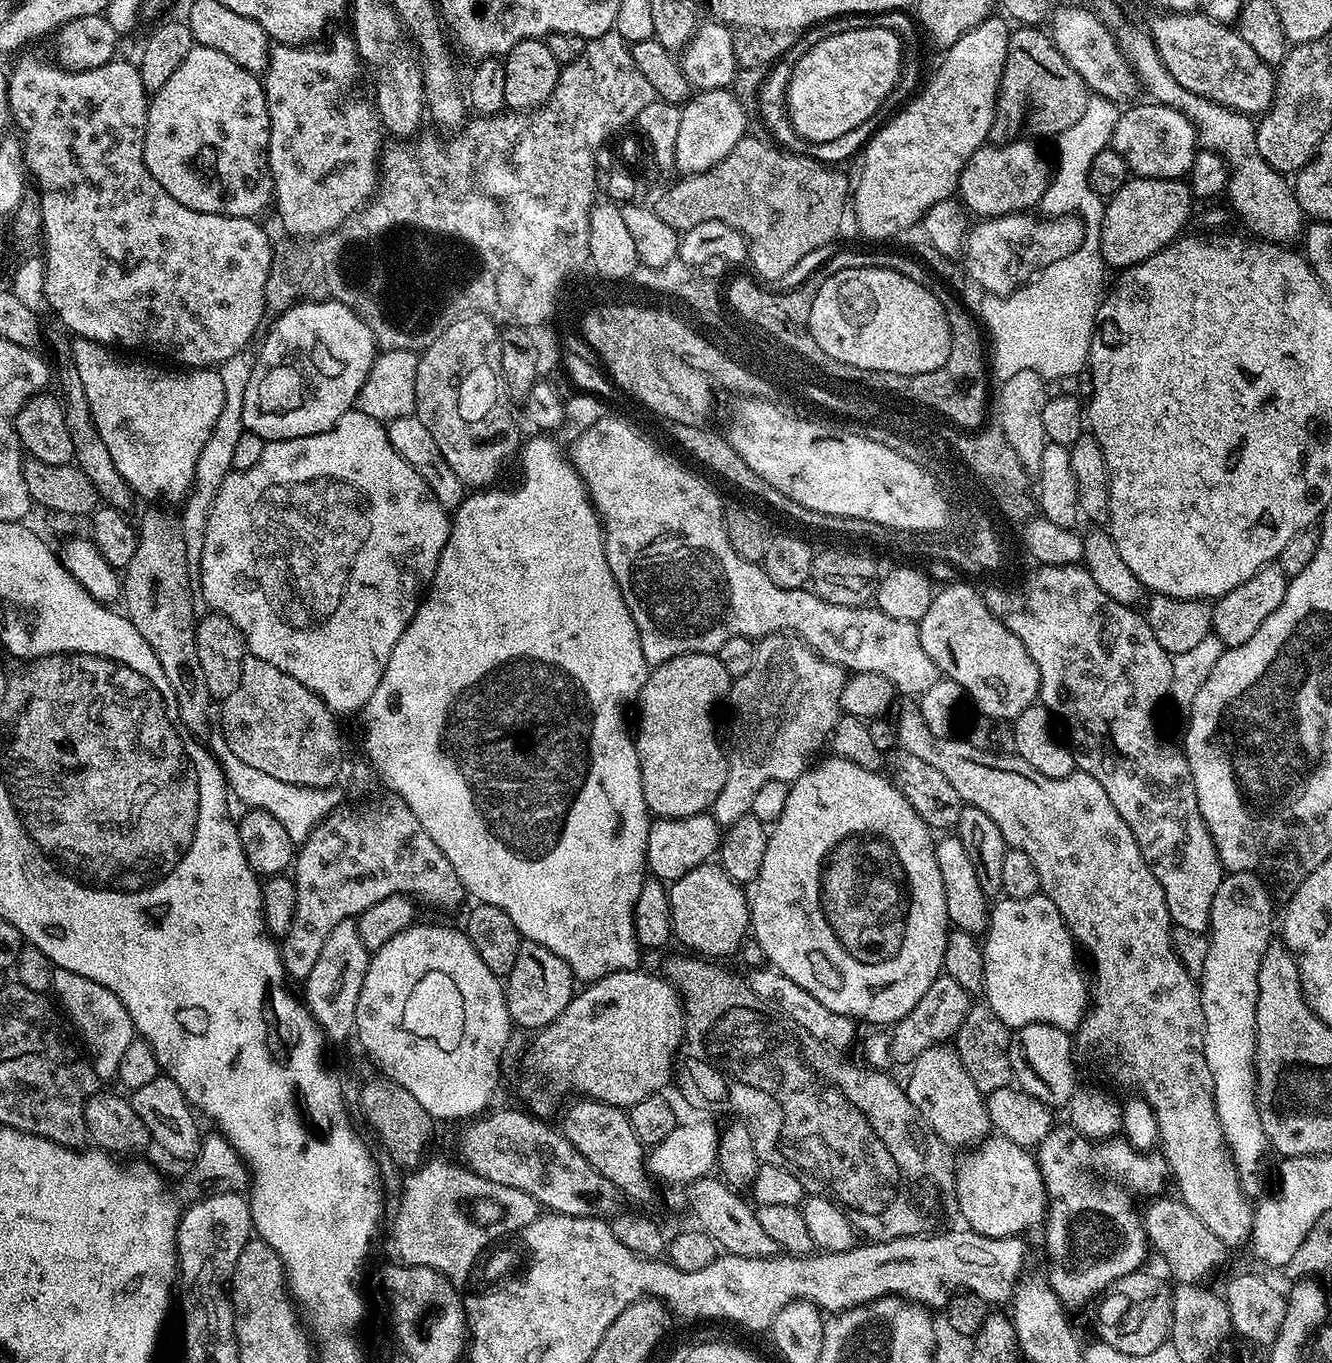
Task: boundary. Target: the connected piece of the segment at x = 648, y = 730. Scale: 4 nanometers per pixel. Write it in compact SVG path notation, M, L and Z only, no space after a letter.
M687 652L681 656L675 656L667 660L665 664L655 665L649 671L646 682L642 686L638 697L640 704L640 725L635 725L634 739L636 742L636 753L638 754L638 766L642 774L642 794L646 798L646 806L649 813L656 818L690 818L694 814L702 814L711 809L712 804L722 794L722 786L726 786L726 774L728 773L728 754L722 743L722 732L716 729L716 707L725 703L732 686L733 677L726 674L726 666L722 666L719 655L711 652Z

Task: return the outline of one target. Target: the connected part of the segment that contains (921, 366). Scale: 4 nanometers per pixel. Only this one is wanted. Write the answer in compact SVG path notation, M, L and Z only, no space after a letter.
M864 268L842 270L819 281L810 306L814 340L822 350L839 362L862 370L890 374L918 375L938 370L950 358L950 326L939 295L926 286L918 286L897 269Z

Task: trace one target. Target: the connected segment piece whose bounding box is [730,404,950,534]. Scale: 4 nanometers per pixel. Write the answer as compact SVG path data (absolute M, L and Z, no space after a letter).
M740 404L740 408L736 408L736 416L732 416L730 446L742 454L746 466L750 466L754 474L770 482L774 490L782 490L786 498L794 498L794 502L810 510L842 518L866 518L870 522L895 528L900 534L935 534L949 527L950 521L944 517L944 505L948 500L940 493L941 485L936 485L937 477L928 476L927 467L914 466L910 458L890 450L882 442L871 441L856 432L850 436L836 436L836 432L816 428L816 424L788 420L788 416L780 416L776 408L768 408L768 404Z

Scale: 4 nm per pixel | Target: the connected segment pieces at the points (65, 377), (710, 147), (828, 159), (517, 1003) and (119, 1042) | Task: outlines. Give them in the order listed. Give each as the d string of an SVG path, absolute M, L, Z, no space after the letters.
M55 327L49 332L47 329L46 344L52 347L52 352L56 355L56 364L60 367L60 380L64 383L62 403L66 414L66 426L70 430L70 438L74 438L74 454L76 455L74 463L77 468L83 470L86 478L90 478L90 482L98 490L101 501L107 507L128 510L132 500L134 501L134 493L122 478L118 466L114 466L114 458L110 458L110 450L106 450L106 442L102 442L102 438L94 426L90 406L86 402L86 390L82 390L82 378L78 378L78 370L73 368L70 363L72 345L69 333L63 327Z
M724 88L703 89L689 97L681 107L676 168L681 175L704 173L717 165L747 135L746 112L734 92Z
M781 58L767 69L764 81L760 84L760 93L757 94L756 100L760 103L760 120L768 127L767 135L779 147L810 157L812 160L818 160L822 164L829 166L843 165L843 160L848 160L852 155L859 153L864 145L868 143L870 133L879 130L881 121L873 118L868 121L865 126L854 126L854 130L850 130L850 134L842 134L842 138L834 138L830 142L818 142L812 144L809 140L803 140L802 137L797 136L796 130L792 125L792 117L788 115L788 86L792 79L792 65L790 62Z
M524 940L518 950L518 959L515 960L510 974L503 981L506 1010L510 1014L513 1025L517 1029L532 1028L539 1030L566 1010L577 991L578 981L573 976L570 966L554 950L546 950L546 946L535 944L533 940Z
M53 967L52 972L51 995L62 1012L64 1007L63 1015L72 1019L77 1034L84 1039L92 1069L101 1081L108 1080L111 1076L113 1079L119 1073L122 1054L126 1054L126 1048L138 1036L130 1014L126 1014L126 1006L122 1006L120 999L110 990L106 990L106 986L98 986L98 982L90 982L90 978L74 974L74 970Z

